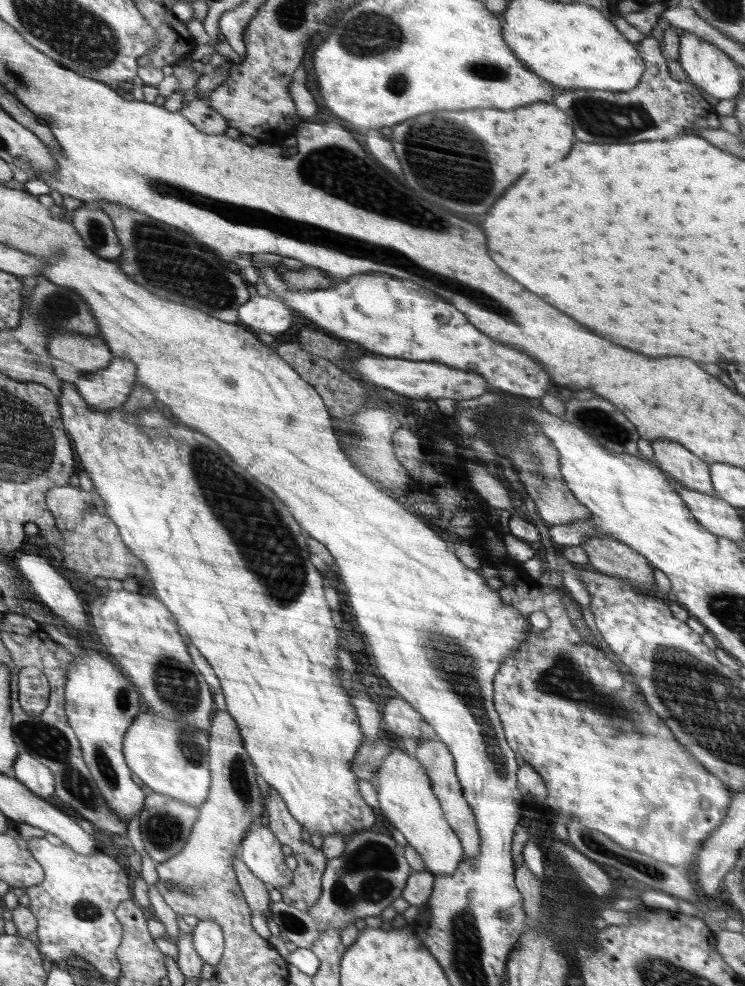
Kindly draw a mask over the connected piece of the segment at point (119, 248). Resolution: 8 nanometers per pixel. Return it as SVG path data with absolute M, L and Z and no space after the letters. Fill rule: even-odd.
M86 205L75 211L74 215L73 224L92 252L115 260L124 254L125 248L117 233L114 219L104 208Z

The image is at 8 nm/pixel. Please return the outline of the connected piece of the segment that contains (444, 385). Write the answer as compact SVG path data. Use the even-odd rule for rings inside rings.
M362 356L362 358L352 358L352 362L346 362L346 366L350 364L352 370L358 372L358 378L364 378L368 382L374 382L375 385L380 385L395 392L398 395L411 399L432 399L448 398L452 400L462 401L478 398L486 394L490 390L490 384L480 374L474 372L466 372L466 370L450 367L446 364L438 364L436 362L412 361L397 358L384 358L384 356Z

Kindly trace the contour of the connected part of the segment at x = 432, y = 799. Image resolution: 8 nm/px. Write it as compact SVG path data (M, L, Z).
M391 743L391 753L383 758L383 763L377 772L379 782L377 798L380 810L390 828L396 828L406 838L408 845L418 851L428 873L436 875L452 875L459 864L464 861L464 849L458 834L448 825L446 814L442 814L432 780L427 769L415 758L410 758L406 751L398 750Z

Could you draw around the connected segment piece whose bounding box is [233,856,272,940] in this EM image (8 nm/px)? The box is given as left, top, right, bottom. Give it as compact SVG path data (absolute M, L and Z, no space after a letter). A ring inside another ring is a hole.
M239 856L234 857L233 867L238 874L239 885L242 886L241 892L252 913L250 924L256 933L268 940L271 933L266 918L271 916L270 890L263 881L260 881L260 878L256 877L256 874L251 872L247 863Z

